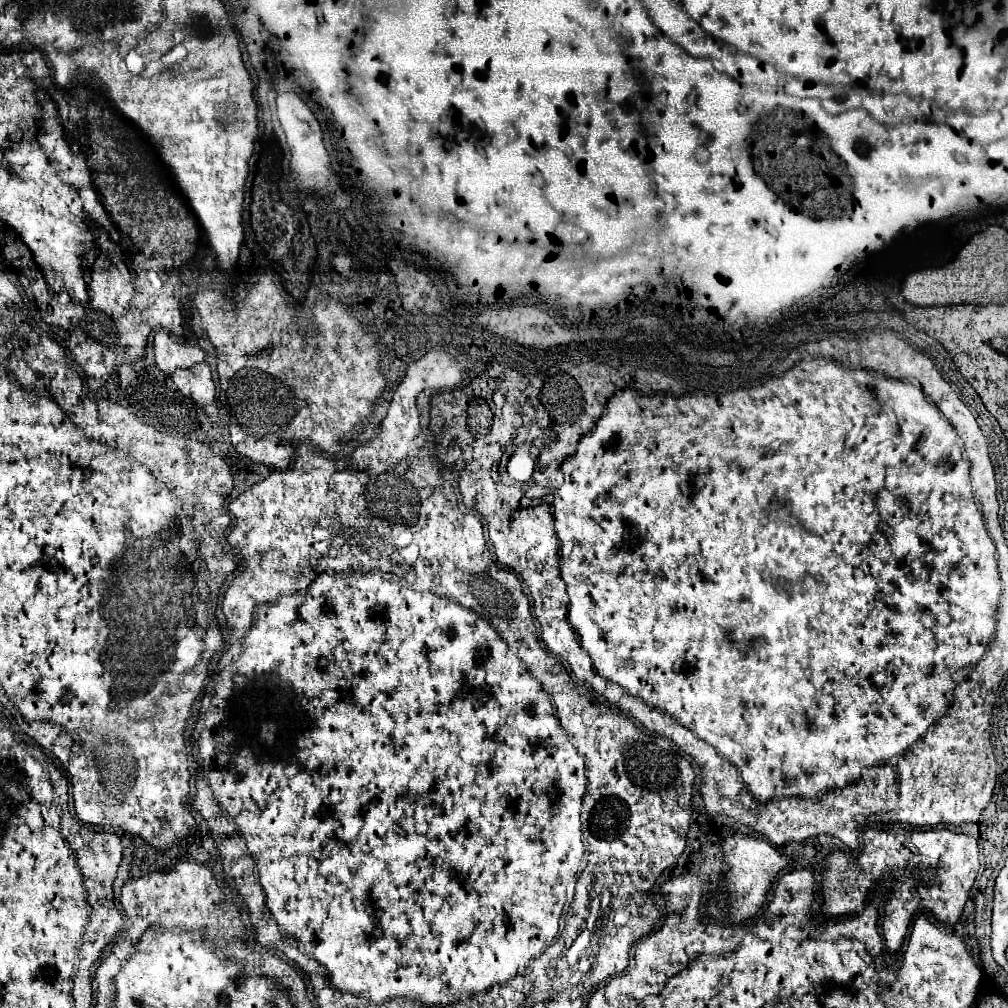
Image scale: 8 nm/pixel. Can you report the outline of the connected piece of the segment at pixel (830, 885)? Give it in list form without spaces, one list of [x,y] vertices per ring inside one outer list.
[[[900,828],[900,830],[866,830],[864,832],[864,842],[862,842],[862,850],[858,856],[848,856],[840,850],[834,850],[828,856],[826,862],[826,870],[822,876],[822,894],[824,894],[824,904],[822,910],[830,916],[838,916],[838,914],[853,914],[864,909],[867,904],[868,896],[871,890],[880,884],[886,884],[890,888],[890,900],[884,902],[884,922],[882,922],[882,930],[884,930],[884,940],[886,940],[886,948],[890,952],[900,950],[911,924],[913,915],[924,911],[932,912],[940,922],[948,922],[948,924],[956,924],[962,908],[968,900],[968,892],[974,884],[974,878],[979,873],[979,848],[978,842],[972,836],[964,836],[964,834],[954,834],[946,828],[942,830],[928,830],[928,832],[918,832],[918,830],[910,830],[910,828]]]

